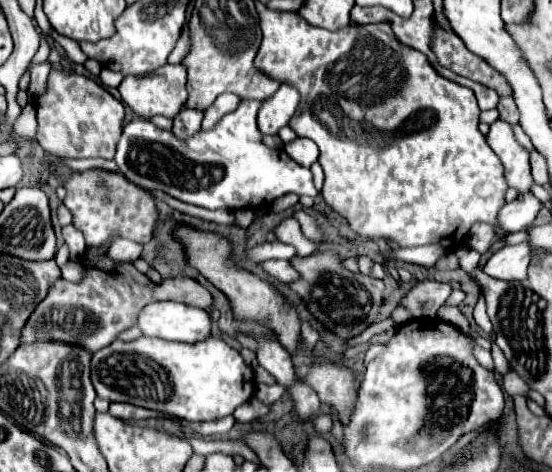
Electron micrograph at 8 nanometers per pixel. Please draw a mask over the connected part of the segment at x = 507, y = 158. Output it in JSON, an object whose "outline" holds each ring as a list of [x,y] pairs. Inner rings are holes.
{"outline":[[[503,120],[493,122],[487,134],[487,144],[493,148],[493,152],[499,156],[501,164],[505,166],[507,184],[515,188],[519,194],[529,194],[533,184],[529,152],[517,144],[511,124]]]}

